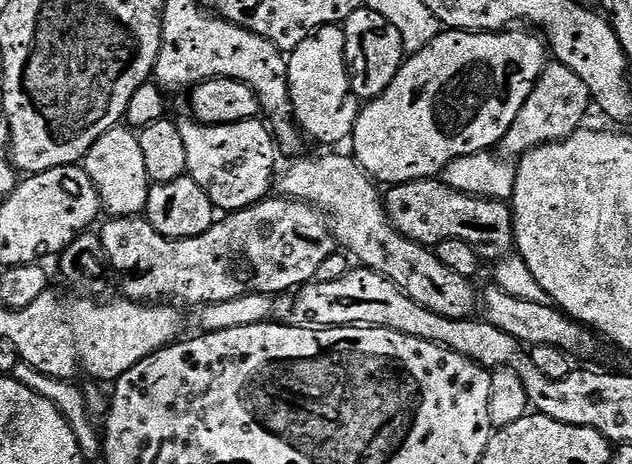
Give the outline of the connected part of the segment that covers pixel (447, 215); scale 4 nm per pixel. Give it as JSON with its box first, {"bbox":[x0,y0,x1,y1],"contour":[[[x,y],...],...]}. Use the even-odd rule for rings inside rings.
{"bbox":[385,179,515,263],"contour":[[[428,179],[390,186],[385,193],[385,204],[393,227],[418,245],[434,247],[450,237],[461,239],[473,246],[484,262],[490,263],[498,262],[512,252],[515,224],[508,202],[474,197],[449,187],[442,179]]]}

